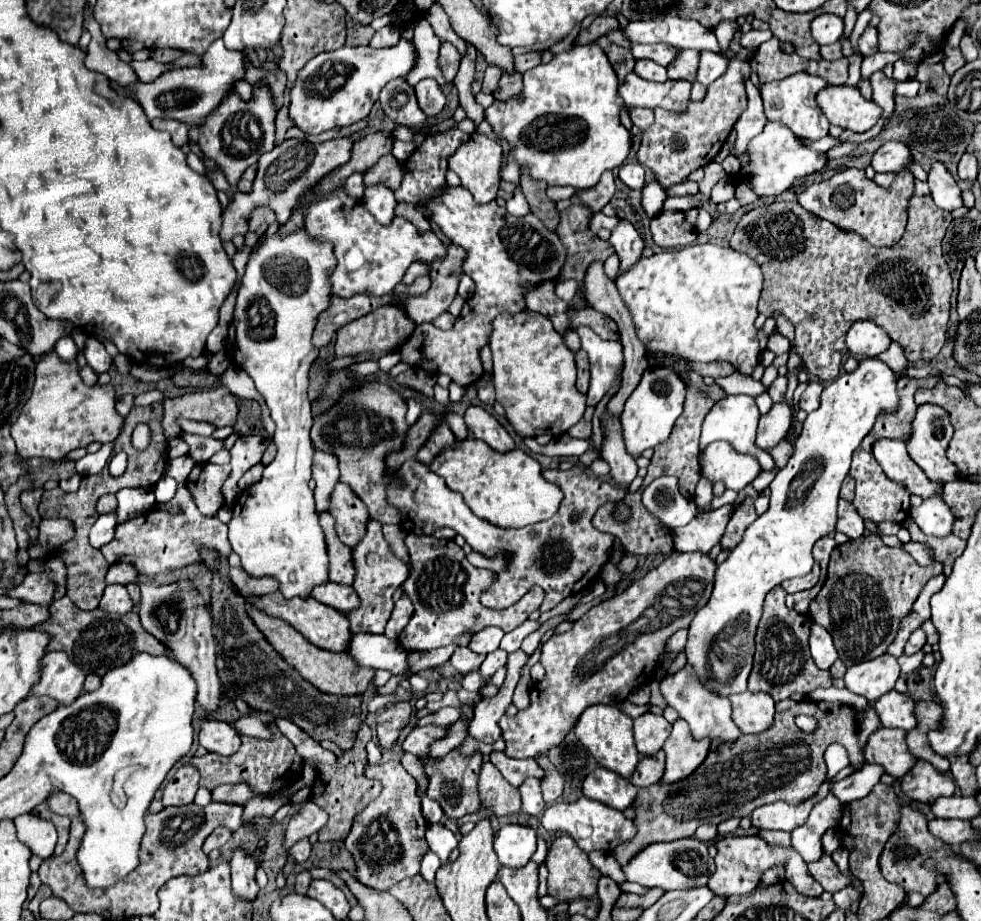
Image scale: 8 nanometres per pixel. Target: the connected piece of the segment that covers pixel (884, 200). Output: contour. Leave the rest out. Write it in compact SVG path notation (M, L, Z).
M846 169L836 173L828 181L820 181L816 185L806 187L798 195L798 203L816 217L830 221L832 225L844 231L854 231L876 247L892 247L900 241L906 229L908 201L912 195L914 195L914 175L910 171L900 171L890 189L882 189L874 181L866 179L864 171Z

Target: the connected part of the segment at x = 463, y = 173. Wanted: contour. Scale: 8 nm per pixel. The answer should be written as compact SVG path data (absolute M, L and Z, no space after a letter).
M474 133L448 161L478 203L496 199L502 169L502 145L486 135Z

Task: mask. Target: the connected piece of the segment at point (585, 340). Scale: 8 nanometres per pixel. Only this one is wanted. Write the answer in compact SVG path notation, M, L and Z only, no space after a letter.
M580 327L576 329L582 341L582 349L590 357L590 391L588 391L588 405L596 405L610 389L612 381L616 379L618 367L624 361L622 345L618 341L602 341L592 329Z

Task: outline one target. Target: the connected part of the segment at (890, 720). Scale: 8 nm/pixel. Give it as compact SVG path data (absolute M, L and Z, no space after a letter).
M890 691L884 697L880 697L874 707L880 715L882 727L898 727L898 729L912 729L912 725L916 725L916 715L912 713L916 701L910 695L898 693L898 691Z

